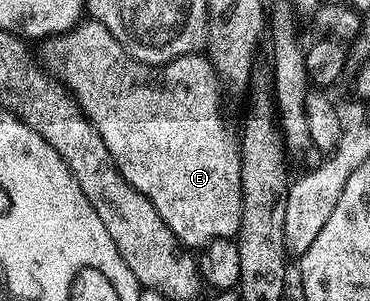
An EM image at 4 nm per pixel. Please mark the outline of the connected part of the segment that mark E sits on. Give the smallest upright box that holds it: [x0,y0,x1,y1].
[41,20,242,248]

